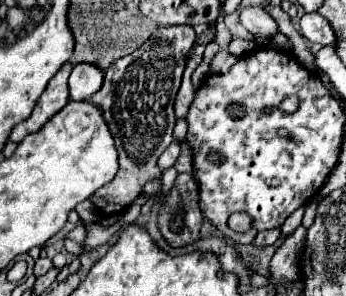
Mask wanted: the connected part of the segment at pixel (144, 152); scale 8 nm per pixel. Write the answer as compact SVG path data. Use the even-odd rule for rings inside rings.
M158 26L136 52L116 60L106 70L102 88L90 98L96 108L102 108L120 164L114 180L90 196L100 216L122 212L140 196L146 182L162 176L156 160L172 142L172 128L176 124L172 106L186 66L186 54L194 42L196 34L192 26Z

